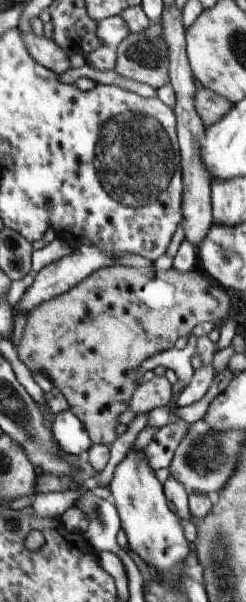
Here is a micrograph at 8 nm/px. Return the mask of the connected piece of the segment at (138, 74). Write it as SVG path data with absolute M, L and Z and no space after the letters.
M151 24L144 32L129 32L115 48L114 72L148 84L154 89L169 84L167 50L161 35L161 24Z

